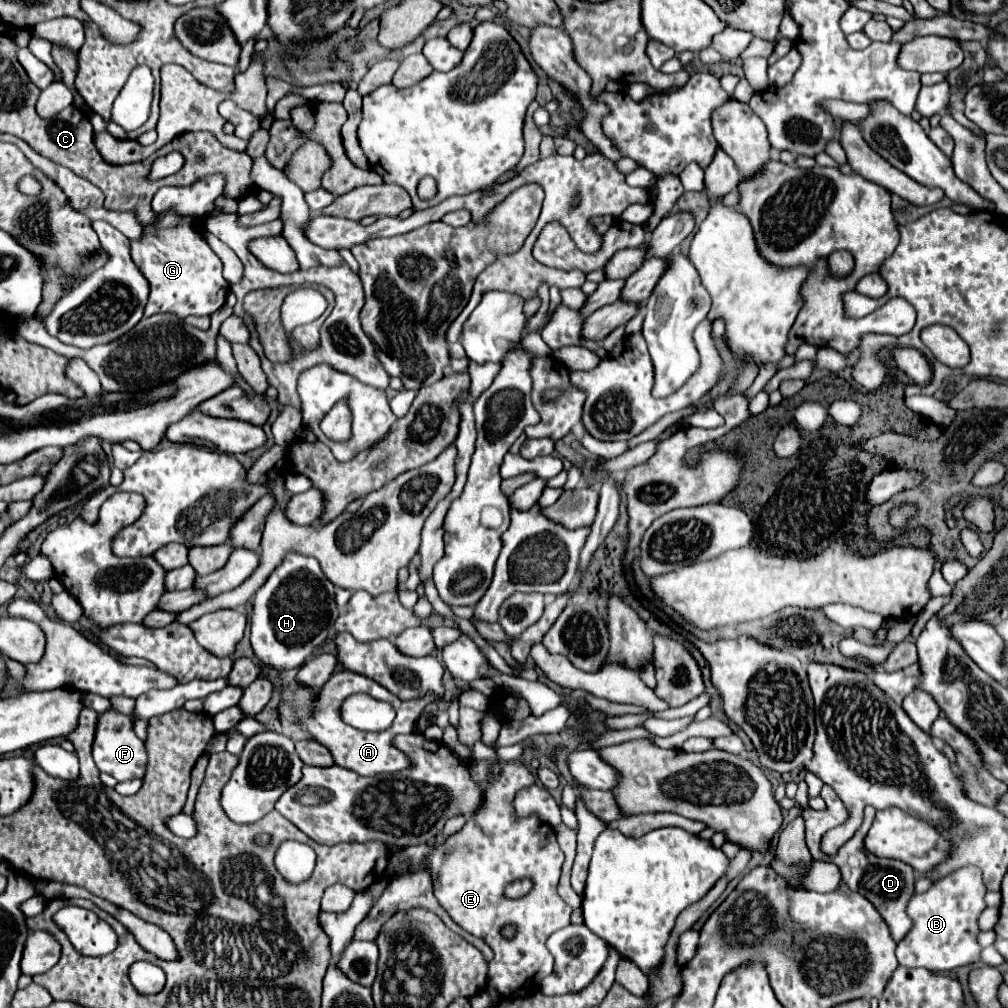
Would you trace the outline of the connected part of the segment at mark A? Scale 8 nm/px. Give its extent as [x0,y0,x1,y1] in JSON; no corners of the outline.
[306,670,436,776]

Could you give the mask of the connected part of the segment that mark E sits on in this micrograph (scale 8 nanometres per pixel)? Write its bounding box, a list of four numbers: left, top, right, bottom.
[384,758,572,998]

